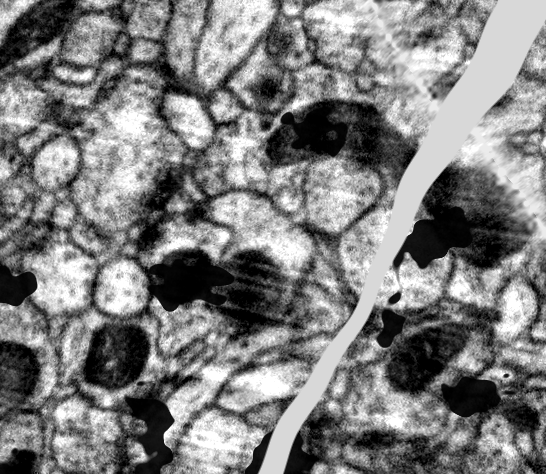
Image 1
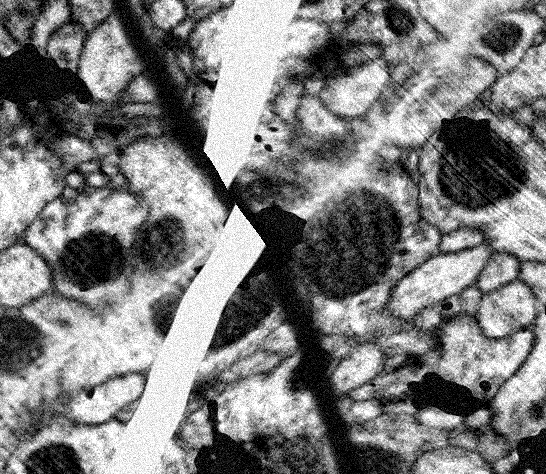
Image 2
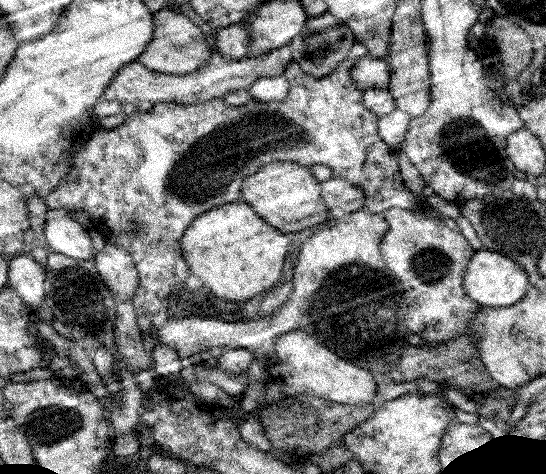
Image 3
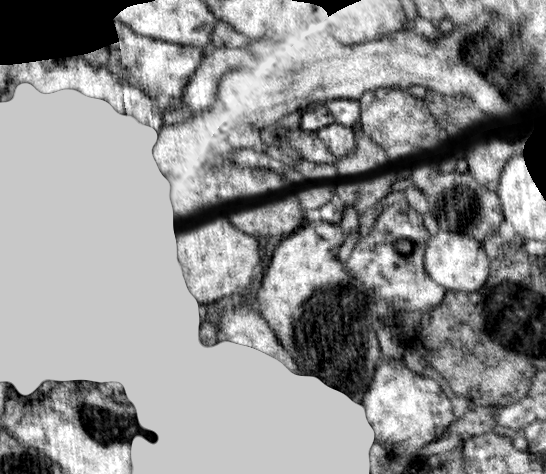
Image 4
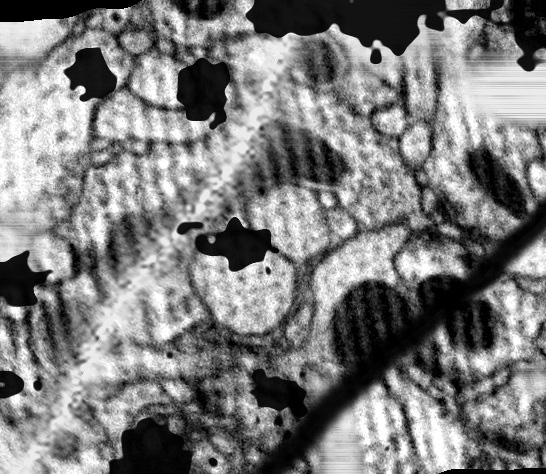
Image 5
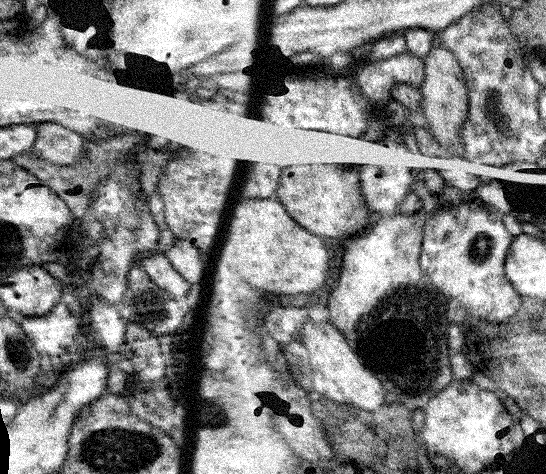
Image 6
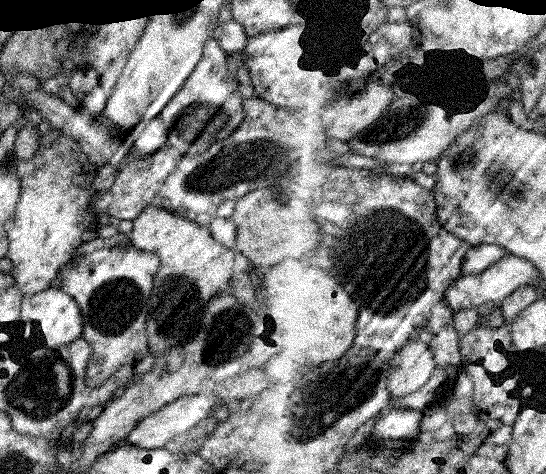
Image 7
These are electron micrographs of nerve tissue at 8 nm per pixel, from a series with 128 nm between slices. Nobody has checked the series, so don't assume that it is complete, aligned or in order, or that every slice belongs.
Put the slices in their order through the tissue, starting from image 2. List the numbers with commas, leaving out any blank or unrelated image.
2, 7, 1, 5, 3, 6, 4

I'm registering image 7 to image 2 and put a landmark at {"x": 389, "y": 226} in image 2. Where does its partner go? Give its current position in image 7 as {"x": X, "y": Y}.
{"x": 417, "y": 237}

